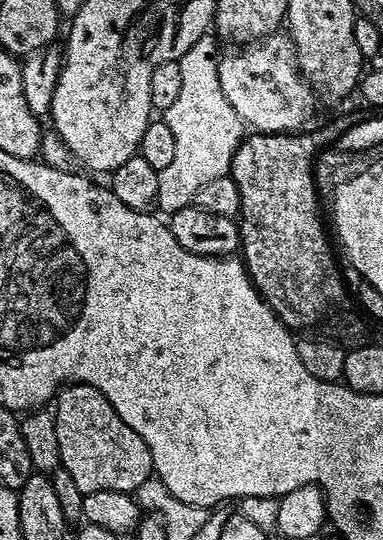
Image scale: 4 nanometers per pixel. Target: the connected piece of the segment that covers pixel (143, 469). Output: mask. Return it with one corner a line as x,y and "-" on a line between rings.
75,382
67,384
58,391
56,395
56,403
58,407
53,407
54,423
56,424
56,444
60,444
60,466
66,470
76,480
76,488
80,488
82,495
88,492
100,492
101,490
115,490
116,492
138,492
141,491
144,480
148,480
154,474
154,465
152,464
152,456
148,452
148,444
144,444
144,440
140,440
140,436
136,436
136,432
132,432
132,428
128,428
128,424
124,424
124,420
120,420
120,416
116,412
116,408
112,408
109,400
99,392
96,388
86,386
83,382

